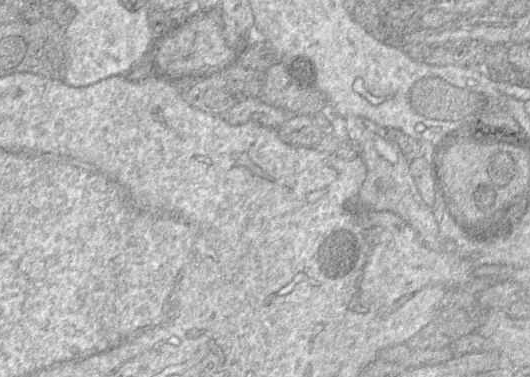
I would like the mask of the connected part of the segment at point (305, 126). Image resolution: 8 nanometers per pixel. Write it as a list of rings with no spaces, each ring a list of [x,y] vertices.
[[[294,116],[277,128],[282,141],[293,146],[314,147],[325,134],[312,116]]]

